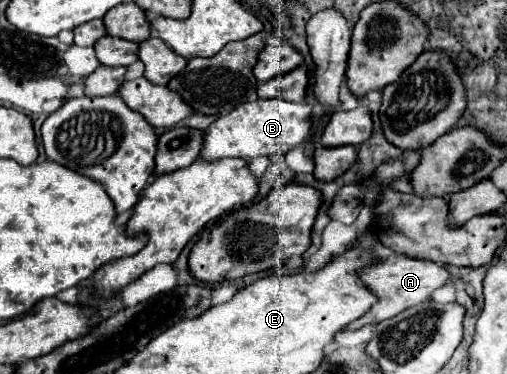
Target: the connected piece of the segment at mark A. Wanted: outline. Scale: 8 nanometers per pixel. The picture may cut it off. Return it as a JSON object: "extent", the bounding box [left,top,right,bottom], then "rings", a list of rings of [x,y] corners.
{"extent":[344,253,450,331],"rings":[[[394,253],[386,261],[378,261],[378,263],[362,267],[358,271],[358,279],[362,281],[364,287],[368,287],[378,297],[378,303],[372,309],[368,309],[368,313],[364,313],[364,317],[360,317],[354,323],[350,323],[344,331],[352,331],[352,329],[358,329],[362,325],[370,325],[370,323],[380,323],[380,321],[392,319],[398,313],[402,313],[404,309],[410,309],[410,307],[414,307],[418,303],[428,301],[430,295],[434,293],[434,289],[438,289],[438,287],[448,283],[450,275],[446,273],[444,265],[422,261],[422,259],[410,259],[406,255],[396,255]]]}

